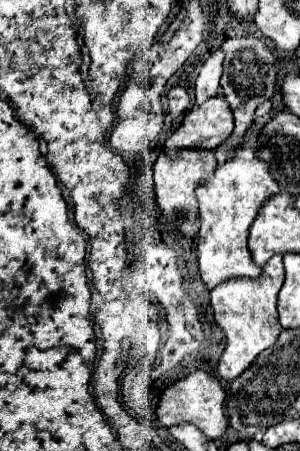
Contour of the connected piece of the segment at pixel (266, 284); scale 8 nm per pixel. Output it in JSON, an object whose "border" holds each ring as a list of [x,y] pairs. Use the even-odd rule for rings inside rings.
{"border":[[[274,255],[272,261],[266,263],[258,279],[246,279],[246,277],[228,279],[210,291],[210,307],[214,311],[214,321],[224,331],[224,337],[228,341],[218,361],[218,375],[224,381],[232,381],[238,375],[242,375],[248,369],[248,365],[252,365],[258,353],[276,343],[276,337],[282,331],[276,311],[280,285],[284,285],[282,257]]]}

